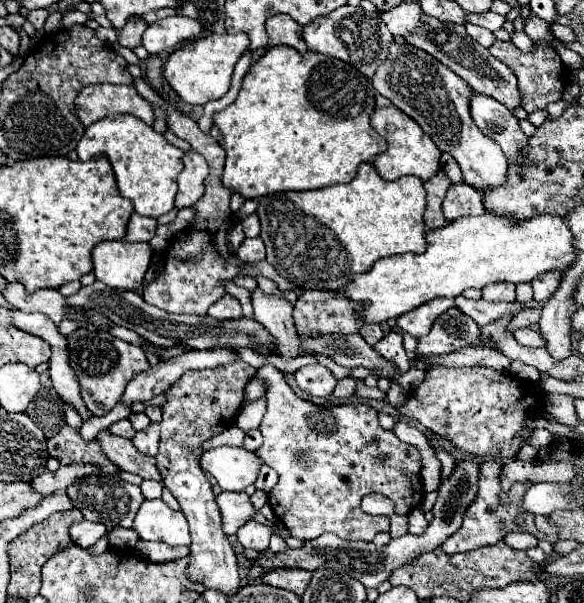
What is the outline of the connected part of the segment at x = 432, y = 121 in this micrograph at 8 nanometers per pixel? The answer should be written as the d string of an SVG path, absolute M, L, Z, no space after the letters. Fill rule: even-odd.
M397 45L389 47L389 57L383 61L373 77L373 87L377 93L385 95L395 107L413 117L425 133L431 135L433 143L455 157L461 167L463 181L473 185L477 191L487 193L497 185L507 181L507 159L495 141L489 141L469 115L469 97L473 91L469 85L457 77L451 69L439 63L433 55L413 47Z

